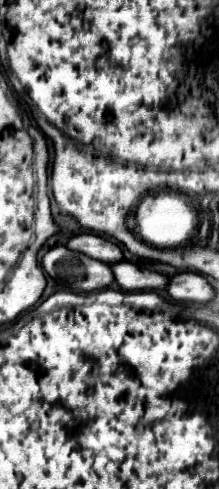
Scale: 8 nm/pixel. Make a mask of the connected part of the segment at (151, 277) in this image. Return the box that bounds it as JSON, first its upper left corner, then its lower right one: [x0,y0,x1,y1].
[112,262,170,290]

